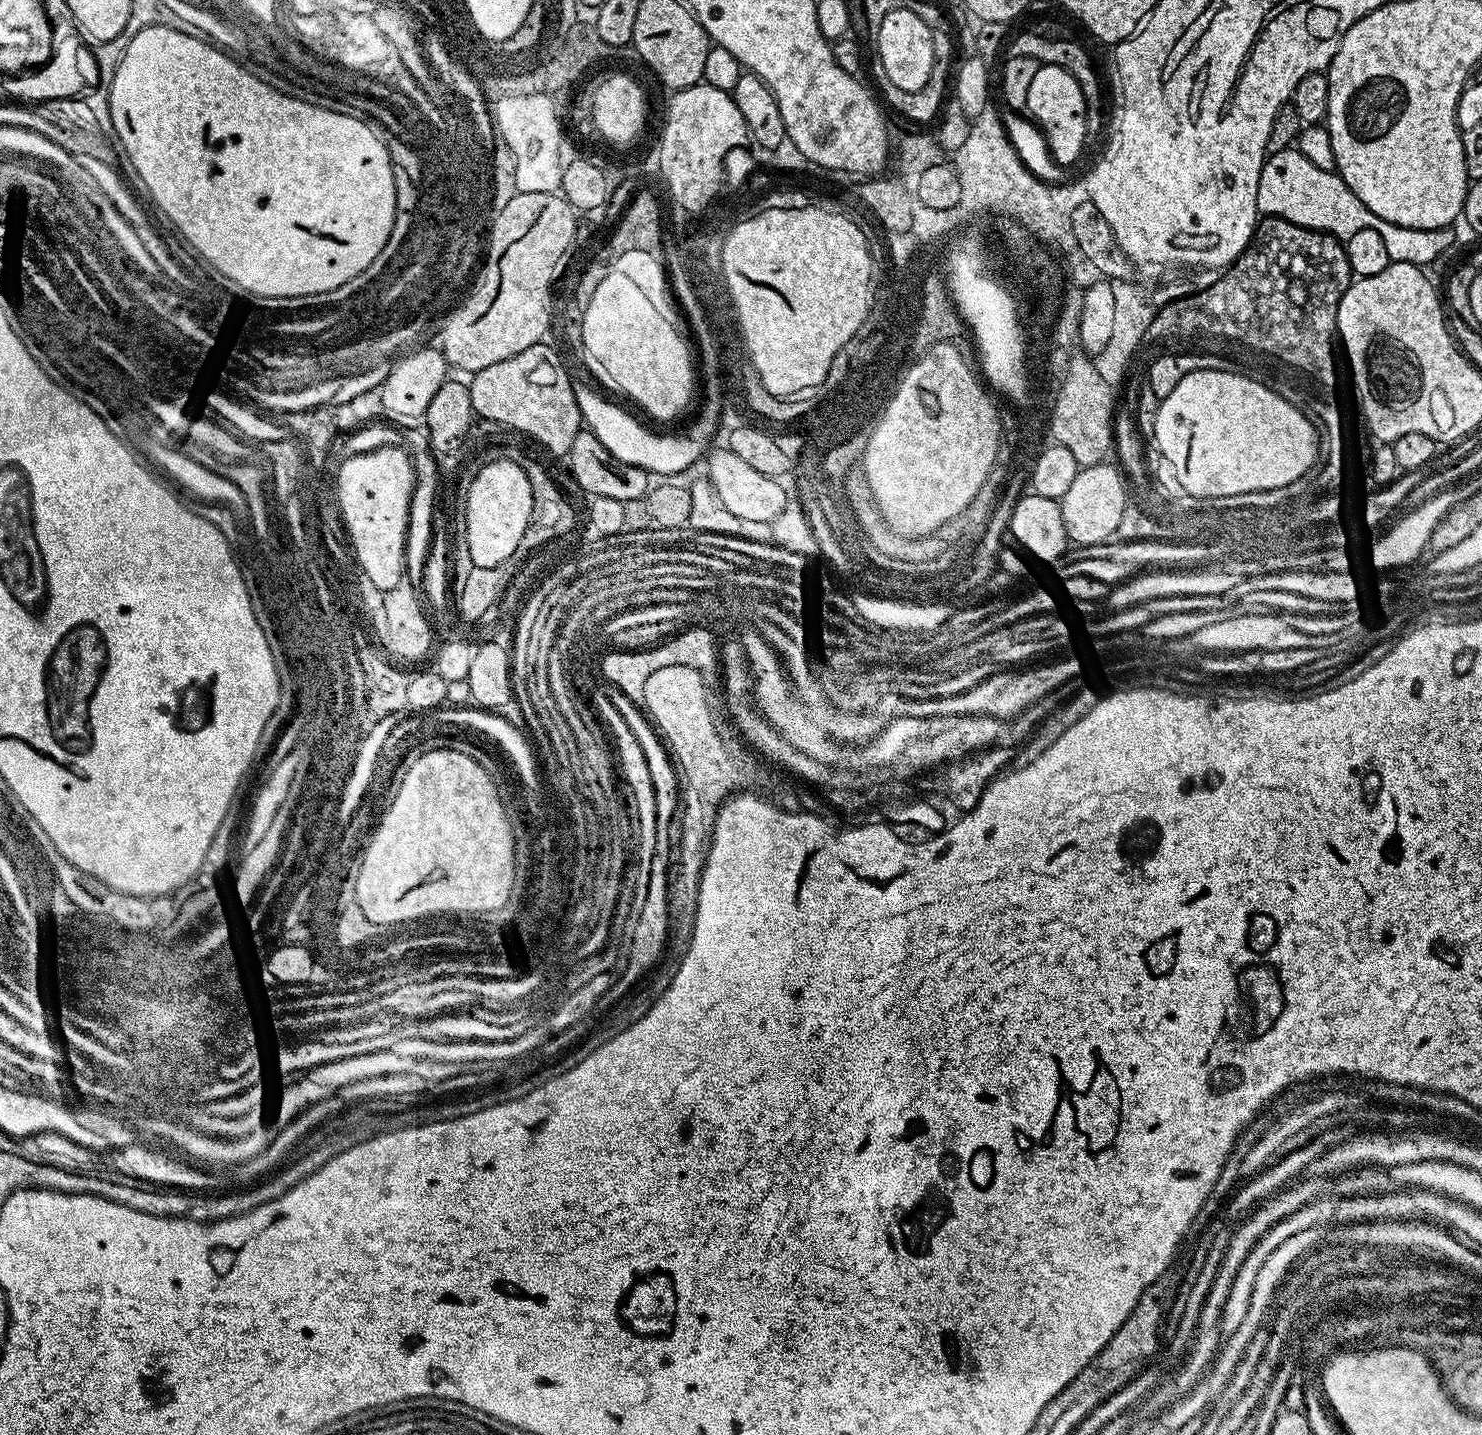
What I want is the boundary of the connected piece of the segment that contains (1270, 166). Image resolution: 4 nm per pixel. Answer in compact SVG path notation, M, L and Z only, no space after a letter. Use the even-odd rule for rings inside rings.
M1296 146L1265 159L1262 174L1258 178L1256 210L1264 216L1280 216L1303 228L1327 232L1341 242L1347 242L1354 234L1358 234L1358 230L1375 230L1386 242L1386 254L1392 262L1428 266L1442 250L1454 244L1451 227L1410 230L1378 218L1361 202L1358 194L1354 194L1354 190L1346 186L1339 174L1318 170L1318 166L1307 160Z

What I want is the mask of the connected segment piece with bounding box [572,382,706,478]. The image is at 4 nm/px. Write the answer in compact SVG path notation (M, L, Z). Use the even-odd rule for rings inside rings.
M573 383L574 398L580 407L580 414L587 431L593 432L622 462L630 462L639 468L645 468L649 474L658 475L660 478L676 478L679 472L687 470L691 464L701 463L706 452L705 441L698 438L685 438L684 440L671 440L666 434L660 436L656 432L651 432L646 425L636 425L636 420L624 408L619 408L616 404L611 404L608 400L603 400L594 389L588 384Z

